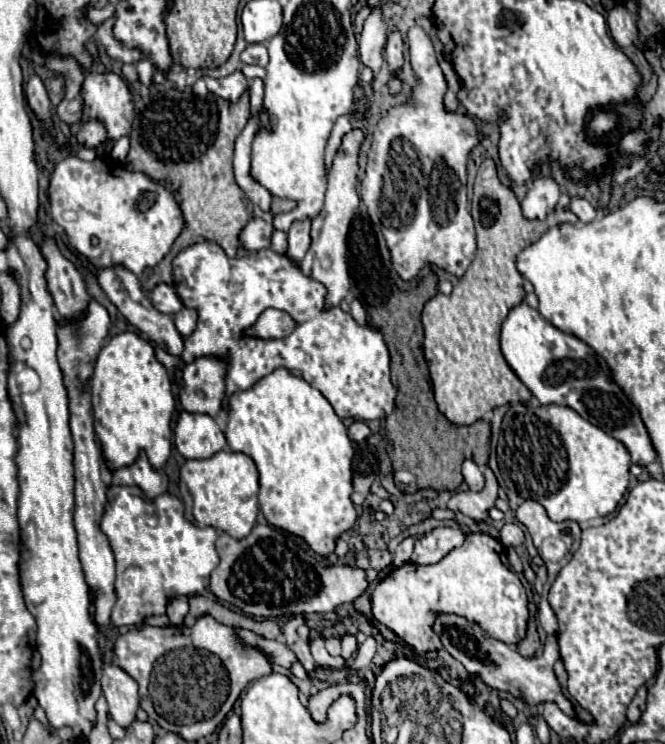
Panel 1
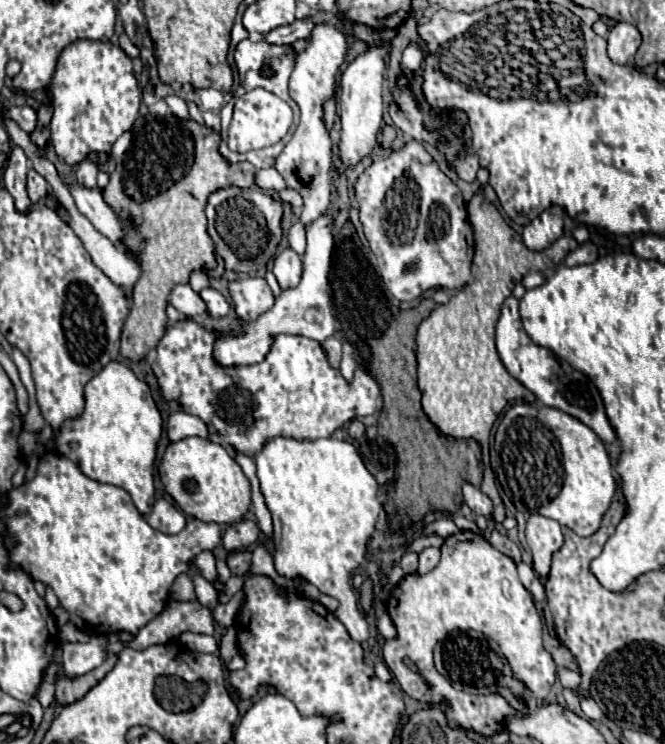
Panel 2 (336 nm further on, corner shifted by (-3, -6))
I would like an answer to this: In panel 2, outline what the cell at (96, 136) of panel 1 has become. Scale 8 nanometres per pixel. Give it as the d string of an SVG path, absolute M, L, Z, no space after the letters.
M82 159L76 169L76 181L84 187L96 187L96 173L98 167L90 159Z

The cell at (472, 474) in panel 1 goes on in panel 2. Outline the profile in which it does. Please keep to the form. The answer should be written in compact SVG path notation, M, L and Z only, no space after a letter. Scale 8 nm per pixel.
M464 483L464 501L476 515L488 517L492 513L492 501L472 483Z

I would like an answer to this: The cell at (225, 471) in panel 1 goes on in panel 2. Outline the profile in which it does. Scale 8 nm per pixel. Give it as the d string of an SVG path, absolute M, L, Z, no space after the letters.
M186 437L178 443L170 443L160 463L160 479L186 515L206 523L236 523L248 513L252 503L250 483L240 465L222 445L210 439Z

